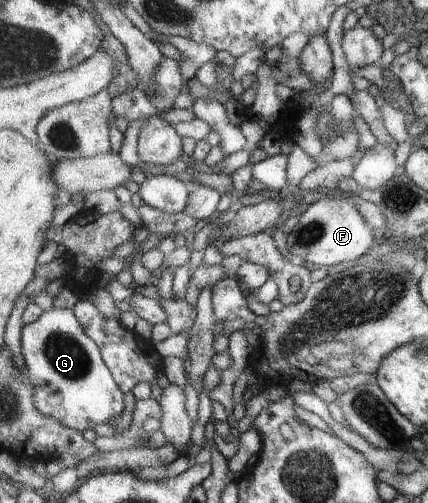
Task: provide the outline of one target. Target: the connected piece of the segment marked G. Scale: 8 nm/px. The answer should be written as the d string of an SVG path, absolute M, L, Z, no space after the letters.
M53 308L22 328L20 339L30 380L34 382L34 402L40 412L52 416L62 424L79 431L96 428L99 424L110 423L114 416L122 414L125 408L124 393L118 386L110 367L105 363L101 348L86 334L72 309Z

